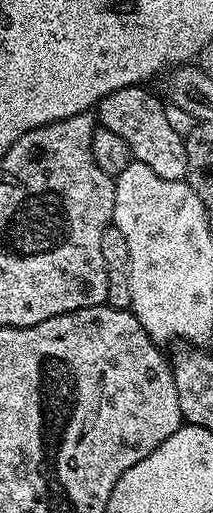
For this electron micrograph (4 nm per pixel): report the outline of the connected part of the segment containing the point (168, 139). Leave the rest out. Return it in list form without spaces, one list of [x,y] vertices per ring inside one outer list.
[[[144,85],[124,86],[111,92],[95,107],[95,117],[104,129],[123,136],[129,145],[129,153],[136,161],[147,164],[155,176],[163,180],[180,182],[187,179],[187,148],[182,134],[175,132],[167,120],[166,103]]]

